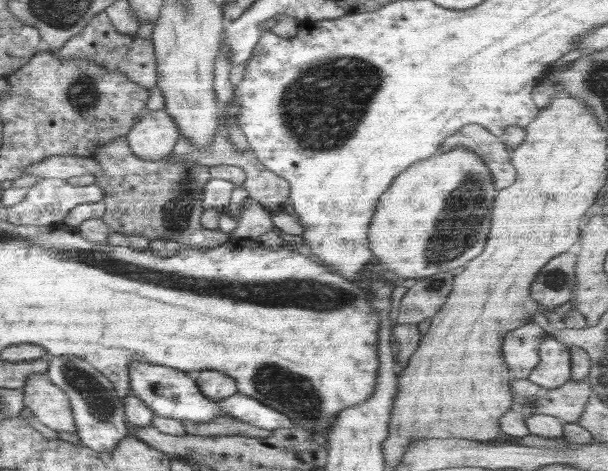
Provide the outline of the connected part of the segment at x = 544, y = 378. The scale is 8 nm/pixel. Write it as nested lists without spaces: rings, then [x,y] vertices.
[[[549,337],[538,349],[539,364],[528,376],[528,381],[545,390],[558,388],[571,378],[571,357],[569,347],[558,339]]]

